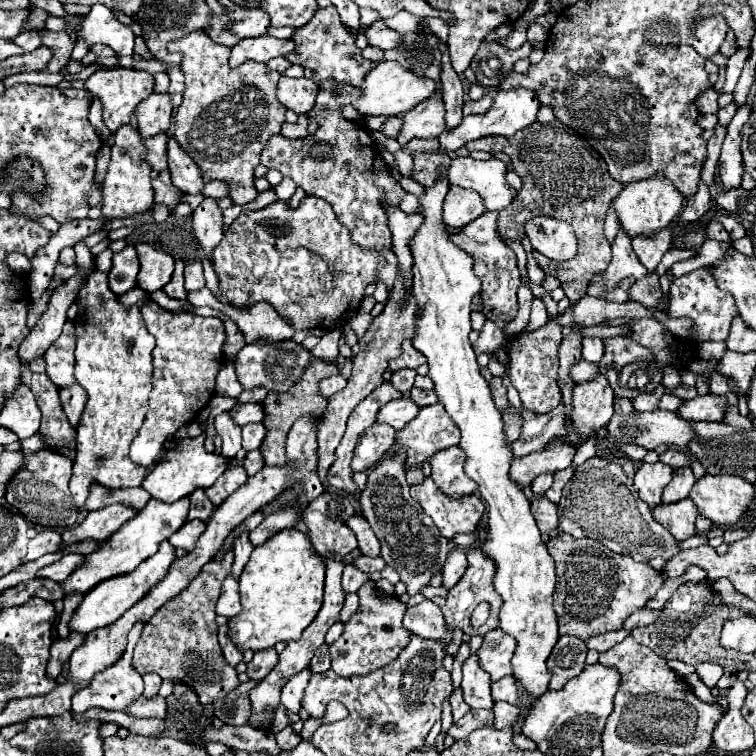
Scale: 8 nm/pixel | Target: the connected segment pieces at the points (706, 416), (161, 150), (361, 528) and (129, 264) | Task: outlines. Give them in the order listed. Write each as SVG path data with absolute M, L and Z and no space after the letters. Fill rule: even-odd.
M708 393L704 397L682 401L676 413L680 413L680 417L684 417L686 421L722 421L726 403L728 401L724 397Z
M160 133L160 135L150 137L150 139L144 141L146 161L156 171L162 171L162 169L168 167L168 161L166 161L166 141L168 141L166 133Z
M358 513L352 515L348 519L348 527L354 531L354 535L358 539L358 549L360 549L362 555L368 555L368 557L380 555L380 541L376 539L368 521L362 515L358 515Z
M126 245L120 253L112 255L112 267L108 271L108 285L112 293L122 295L136 287L136 275L140 271L138 255L134 245Z

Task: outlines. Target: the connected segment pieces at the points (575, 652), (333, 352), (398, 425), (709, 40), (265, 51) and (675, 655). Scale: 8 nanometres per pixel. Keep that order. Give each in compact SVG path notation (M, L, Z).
M570 635L560 637L558 643L554 645L554 651L548 657L548 671L552 673L548 689L552 689L552 691L562 689L562 685L566 685L566 681L580 675L582 669L586 667L586 663L584 663L586 651L588 649L586 649L584 641L570 637Z
M332 329L328 331L320 343L314 347L314 357L316 359L324 359L324 361L334 361L338 359L338 339L340 339L342 331L340 329Z
M400 397L400 399L390 401L388 405L380 407L380 411L376 415L376 423L384 423L384 425L390 425L396 431L400 431L408 421L412 421L416 417L418 411L420 411L420 407L410 397Z
M704 17L704 21L696 21L696 31L694 31L694 49L702 57L712 57L718 53L720 43L724 41L728 31L728 25L724 17Z
M270 35L264 37L252 37L238 41L232 47L230 55L230 65L232 69L242 65L244 61L258 61L258 63L268 63L274 57L284 57L290 51L294 51L294 41L292 39L276 39Z
M708 579L698 581L698 583L684 583L668 599L668 603L656 623L634 629L630 635L638 643L650 647L656 655L660 655L664 659L678 659L688 665L698 665L698 663L708 661L708 663L720 665L726 673L752 671L752 655L742 655L738 651L728 651L728 649L720 647L720 641L718 641L720 631L722 631L724 621L730 615L726 611L722 611L720 607L712 605L712 599L716 599L716 595L712 595Z

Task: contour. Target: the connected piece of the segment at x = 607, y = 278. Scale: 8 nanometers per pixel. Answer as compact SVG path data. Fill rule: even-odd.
M618 233L616 241L612 245L612 261L610 261L608 269L604 271L602 279L588 289L588 295L604 299L610 291L614 291L618 287L618 283L624 277L630 277L630 275L640 279L646 275L646 267L634 255L630 237L624 237L624 233Z

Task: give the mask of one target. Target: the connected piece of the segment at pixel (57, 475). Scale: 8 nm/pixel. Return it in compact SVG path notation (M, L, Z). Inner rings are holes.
M40 449L24 457L22 467L12 475L12 481L8 481L4 499L12 507L16 507L32 525L48 527L48 529L72 527L78 521L79 511L69 490L71 476L72 459L70 457L50 449Z

